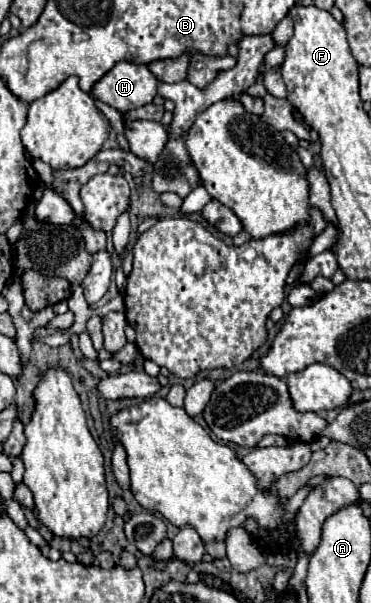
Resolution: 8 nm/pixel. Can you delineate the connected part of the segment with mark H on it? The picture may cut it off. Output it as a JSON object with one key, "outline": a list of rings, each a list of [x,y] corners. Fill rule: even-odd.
{"outline":[[[127,61],[117,63],[101,81],[95,83],[93,87],[93,97],[107,103],[109,107],[117,109],[119,113],[127,113],[125,121],[137,121],[137,119],[151,119],[155,121],[155,117],[161,117],[165,113],[165,109],[161,105],[153,105],[153,97],[157,95],[157,79],[151,75],[151,71],[145,65],[133,65]],[[151,103],[151,105],[147,105]],[[133,109],[133,111],[131,111]]]}

